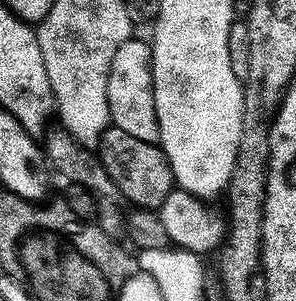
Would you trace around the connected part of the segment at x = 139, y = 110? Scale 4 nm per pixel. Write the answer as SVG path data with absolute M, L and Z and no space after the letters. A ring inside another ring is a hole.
M131 38L124 42L112 58L107 74L107 100L113 127L132 134L132 138L157 141L158 111L153 104L153 78L150 73L151 49L144 39Z

